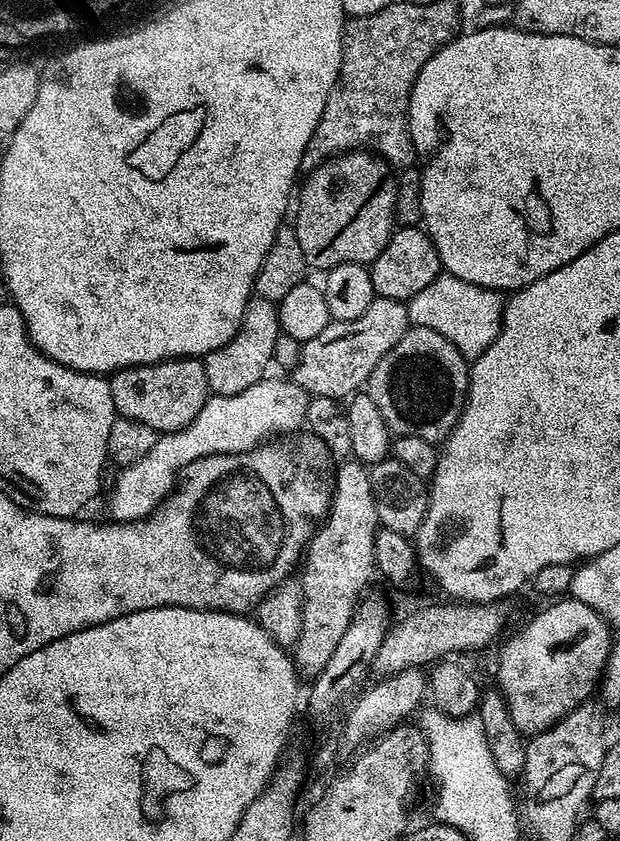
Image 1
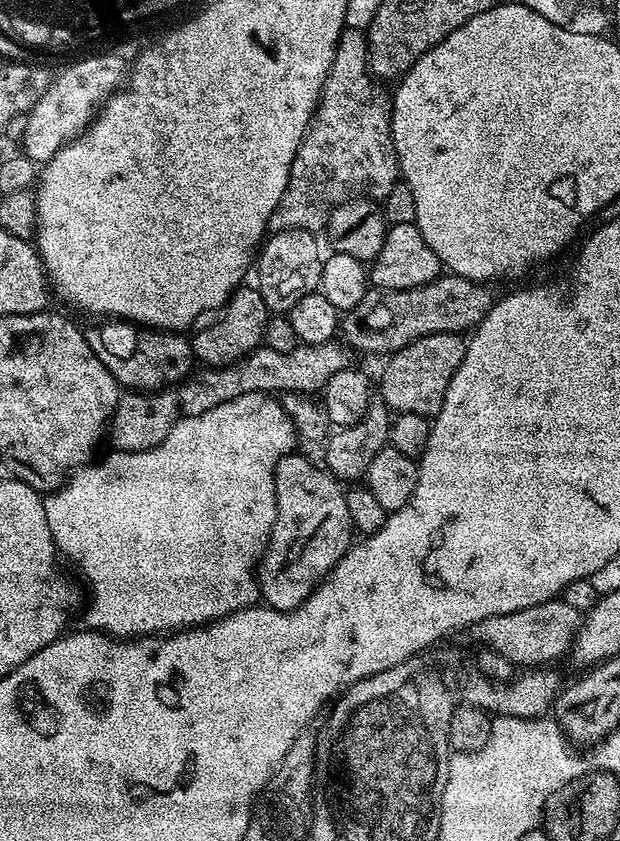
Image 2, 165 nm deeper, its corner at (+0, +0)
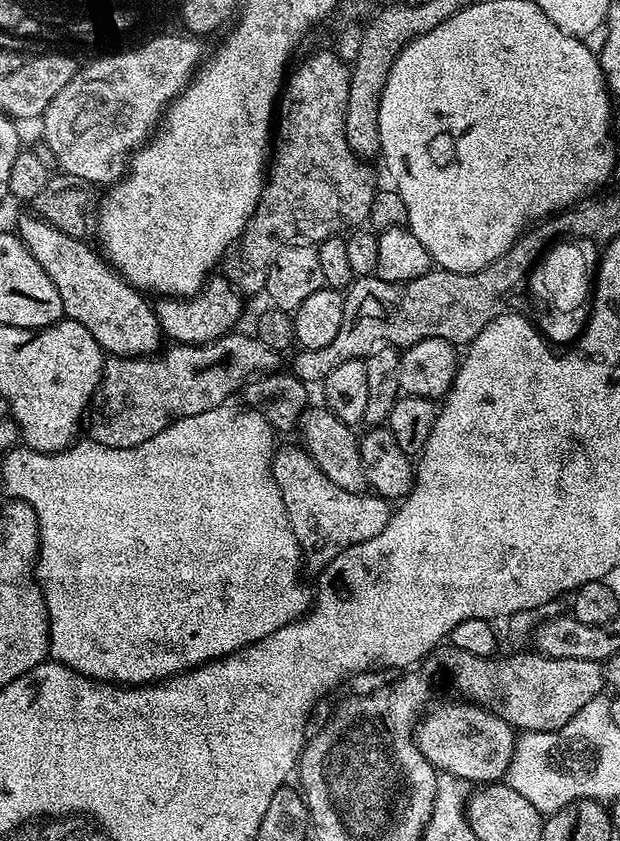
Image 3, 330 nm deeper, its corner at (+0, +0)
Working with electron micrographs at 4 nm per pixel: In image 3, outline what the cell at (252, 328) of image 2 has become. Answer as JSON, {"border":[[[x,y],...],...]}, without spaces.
{"border":[[[213,274],[195,296],[187,298],[160,298],[155,301],[156,317],[161,333],[177,344],[209,344],[227,336],[237,327],[244,304],[241,293],[230,283],[227,276]]]}

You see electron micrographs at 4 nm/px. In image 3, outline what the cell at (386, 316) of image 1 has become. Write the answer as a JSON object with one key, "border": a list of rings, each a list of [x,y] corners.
{"border":[[[233,330],[228,333],[227,336],[218,338],[214,342],[209,344],[177,344],[173,343],[171,346],[165,347],[163,350],[151,355],[151,356],[113,356],[109,355],[104,362],[104,373],[100,379],[100,385],[97,386],[95,394],[92,396],[92,402],[86,409],[86,432],[88,428],[87,439],[94,444],[101,444],[107,448],[137,448],[142,446],[142,442],[150,442],[150,438],[154,438],[158,434],[162,434],[162,430],[166,430],[175,422],[175,420],[181,420],[182,418],[190,418],[194,414],[202,414],[202,410],[210,410],[214,406],[219,404],[229,403],[233,399],[232,396],[241,391],[244,385],[249,380],[263,376],[265,374],[272,374],[277,371],[276,368],[280,364],[281,357],[274,351],[270,350],[270,346],[266,346],[257,340],[255,335],[248,334],[243,336],[240,330]]]}

